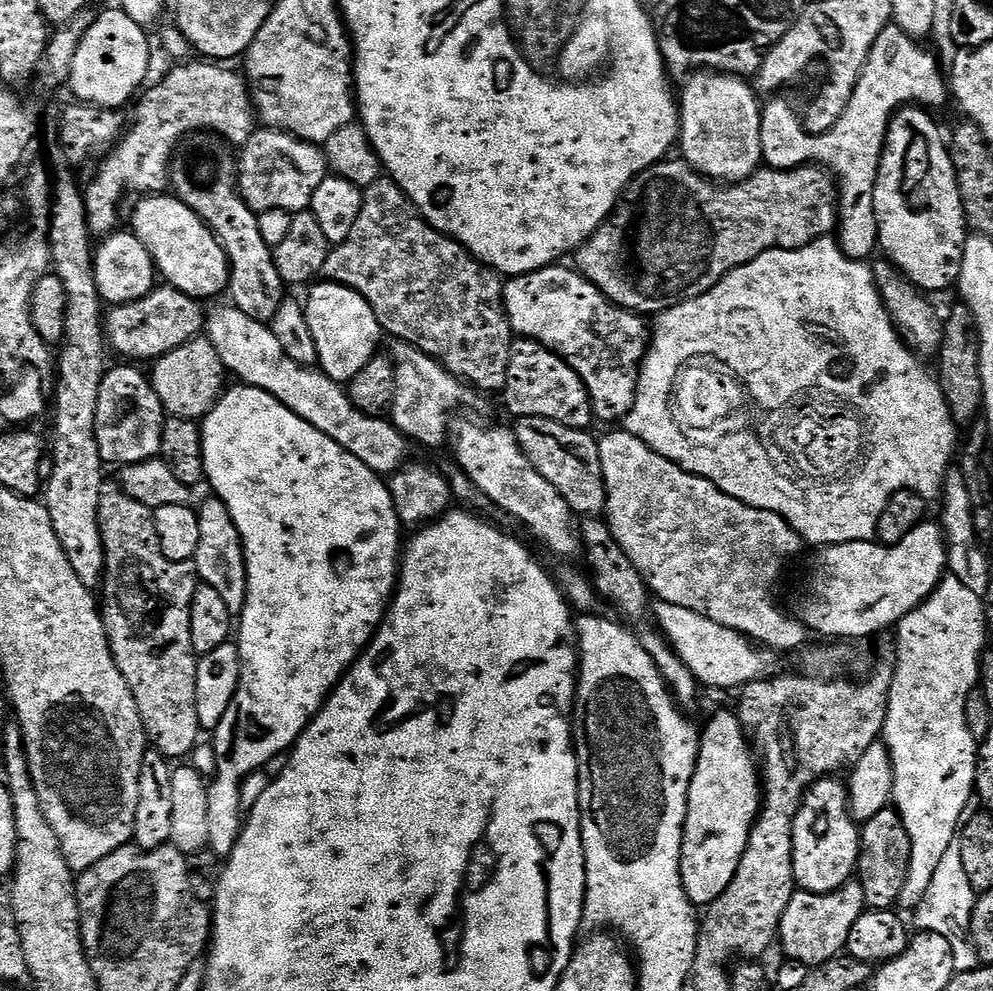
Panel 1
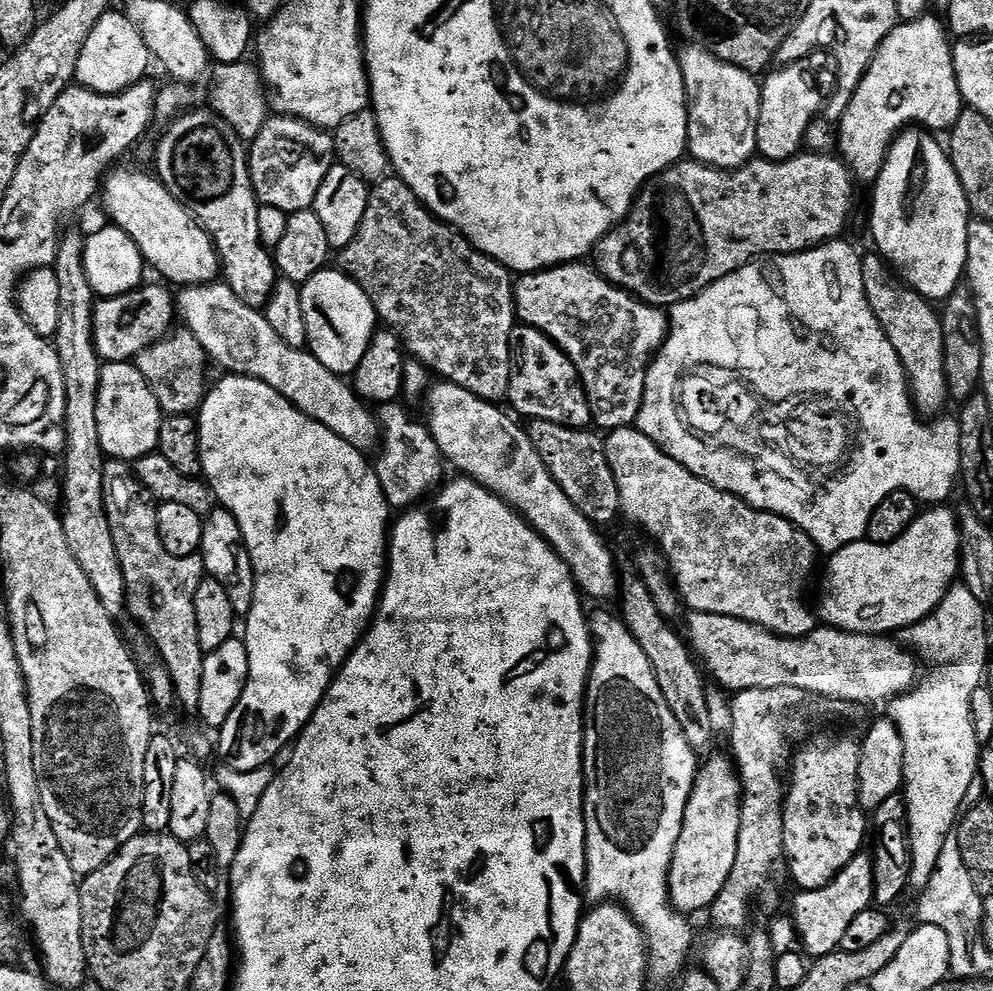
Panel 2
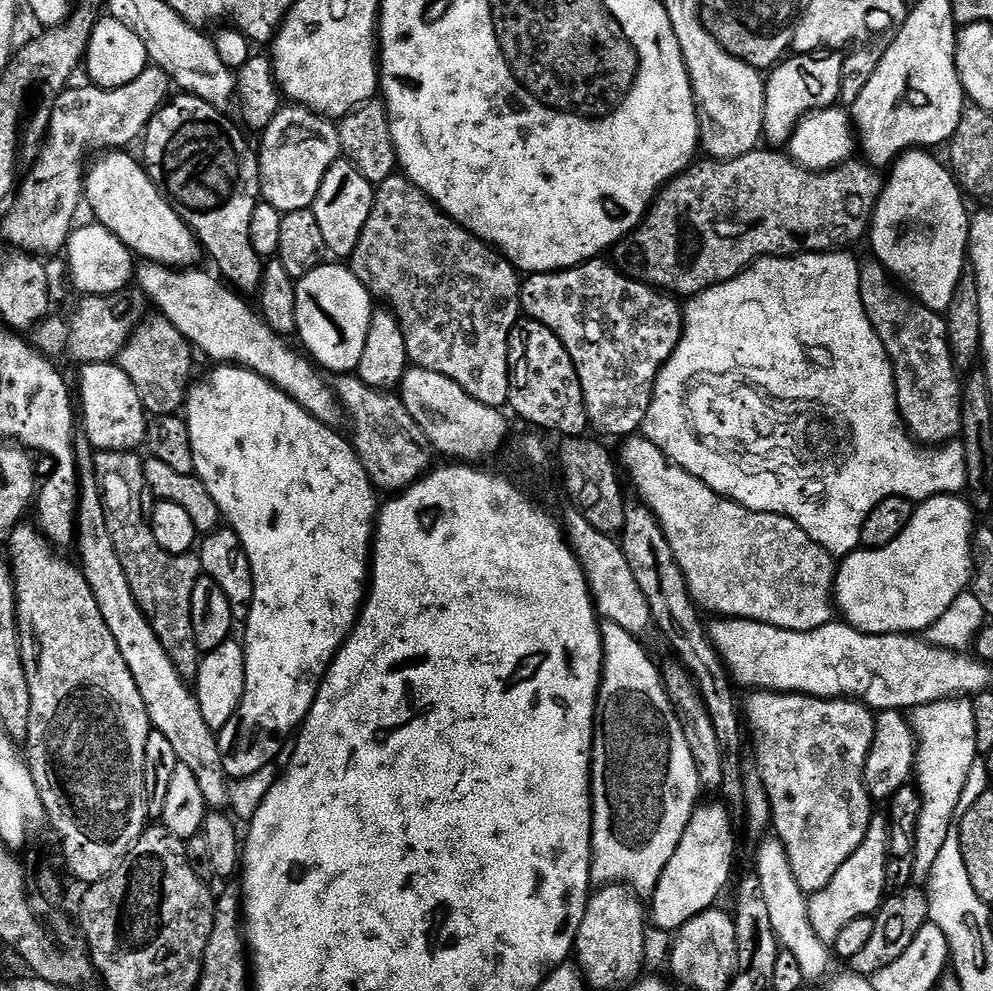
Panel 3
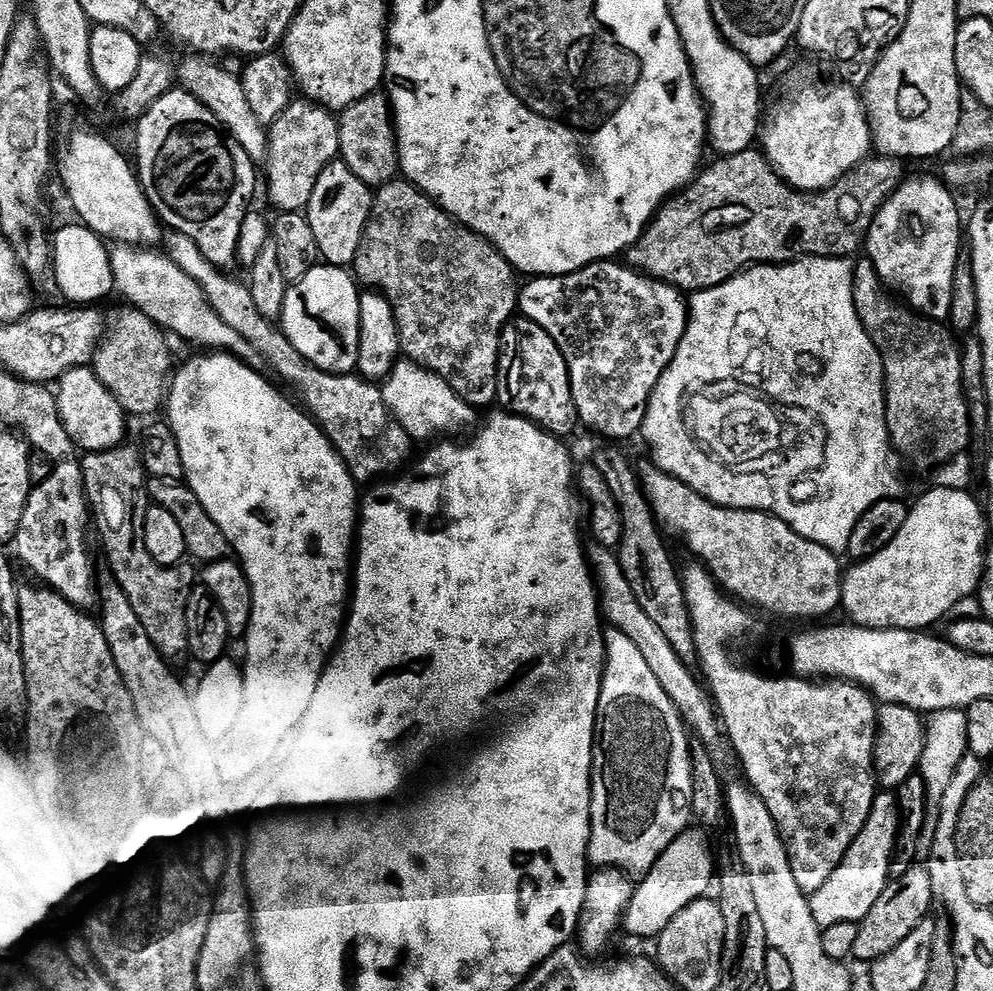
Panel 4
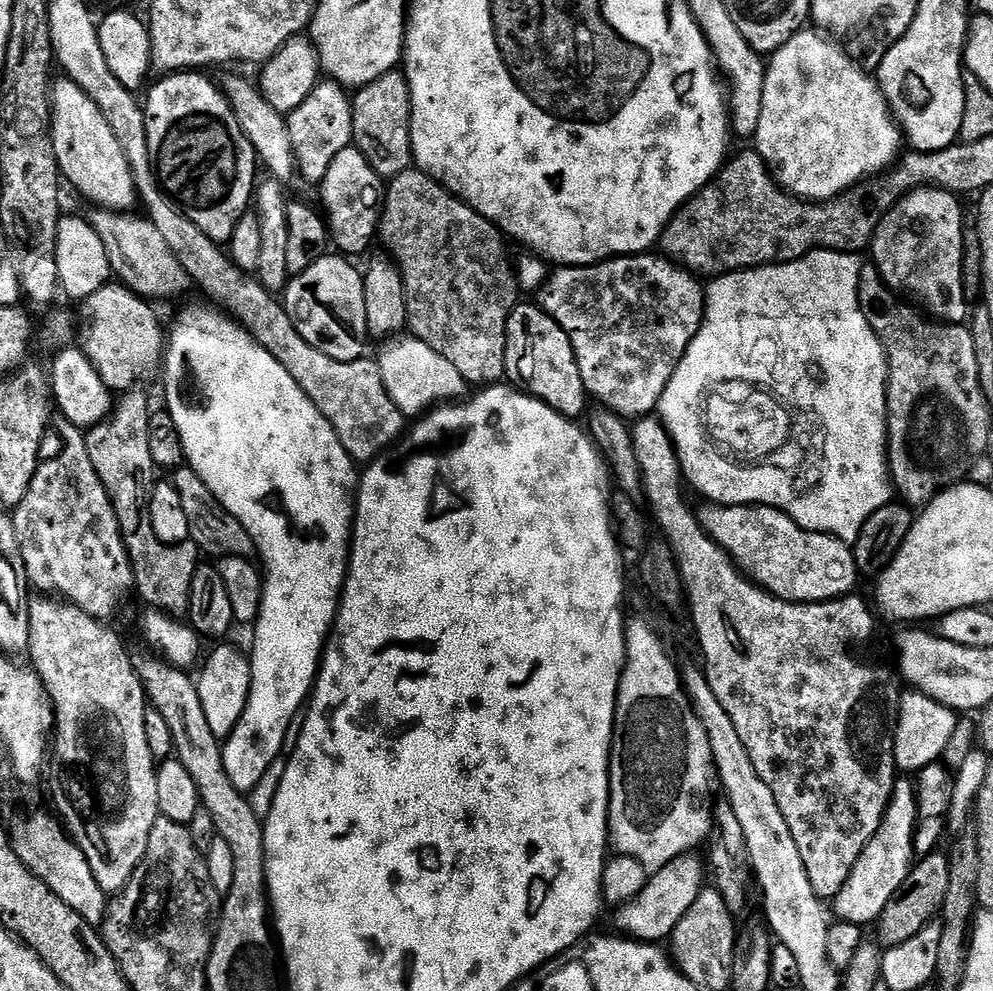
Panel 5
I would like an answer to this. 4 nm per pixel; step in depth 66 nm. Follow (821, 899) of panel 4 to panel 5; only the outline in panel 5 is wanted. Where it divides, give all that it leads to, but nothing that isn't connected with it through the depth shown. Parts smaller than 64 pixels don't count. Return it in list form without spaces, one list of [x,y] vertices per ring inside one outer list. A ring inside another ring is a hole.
[[[908,778],[897,779],[892,788],[892,795],[886,801],[884,817],[880,820],[878,830],[868,839],[868,845],[855,857],[856,861],[853,862],[852,868],[850,864],[844,885],[834,898],[837,921],[865,926],[879,920],[882,910],[886,910],[886,902],[894,898],[902,882],[906,882],[906,878],[912,873],[914,863],[912,839],[916,824],[916,789],[913,781]]]

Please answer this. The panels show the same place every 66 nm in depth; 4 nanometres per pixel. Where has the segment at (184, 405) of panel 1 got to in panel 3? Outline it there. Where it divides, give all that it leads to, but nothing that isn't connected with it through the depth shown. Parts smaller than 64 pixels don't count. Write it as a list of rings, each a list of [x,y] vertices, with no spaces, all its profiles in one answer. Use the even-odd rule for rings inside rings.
[[[152,315],[136,325],[118,355],[118,363],[140,392],[145,409],[156,416],[171,416],[185,407],[186,395],[193,379],[191,376],[194,348],[166,317]]]

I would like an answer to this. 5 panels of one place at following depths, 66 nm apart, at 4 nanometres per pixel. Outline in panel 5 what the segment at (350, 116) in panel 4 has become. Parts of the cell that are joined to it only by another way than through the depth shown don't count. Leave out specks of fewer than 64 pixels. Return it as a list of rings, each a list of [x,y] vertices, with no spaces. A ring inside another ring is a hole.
[[[403,71],[387,72],[382,78],[370,82],[351,97],[352,138],[354,147],[370,162],[370,166],[382,178],[400,176],[413,167],[412,159],[412,95],[408,89],[408,78]]]

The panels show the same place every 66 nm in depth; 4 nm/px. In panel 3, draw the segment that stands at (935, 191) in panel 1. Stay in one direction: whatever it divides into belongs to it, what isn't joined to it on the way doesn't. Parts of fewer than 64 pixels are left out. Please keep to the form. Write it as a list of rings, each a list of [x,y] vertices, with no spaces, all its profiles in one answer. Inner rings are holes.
[[[909,150],[891,165],[870,225],[871,255],[921,304],[944,314],[970,256],[970,212],[964,209],[966,196],[955,175],[932,155],[928,150]]]

